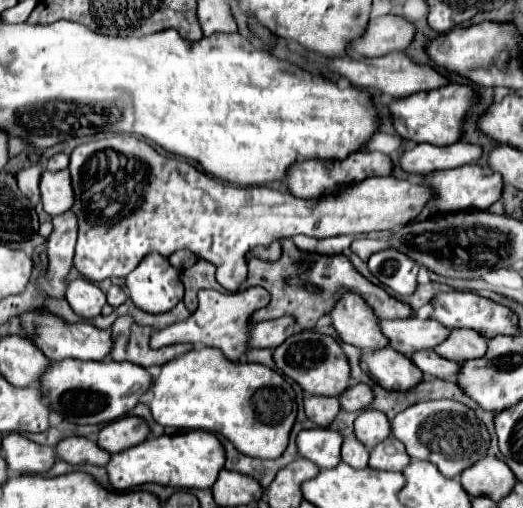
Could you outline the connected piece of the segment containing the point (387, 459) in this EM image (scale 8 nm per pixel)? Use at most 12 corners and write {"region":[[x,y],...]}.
{"region":[[389,436],[369,452],[375,470],[401,472],[409,464],[405,446]]}

